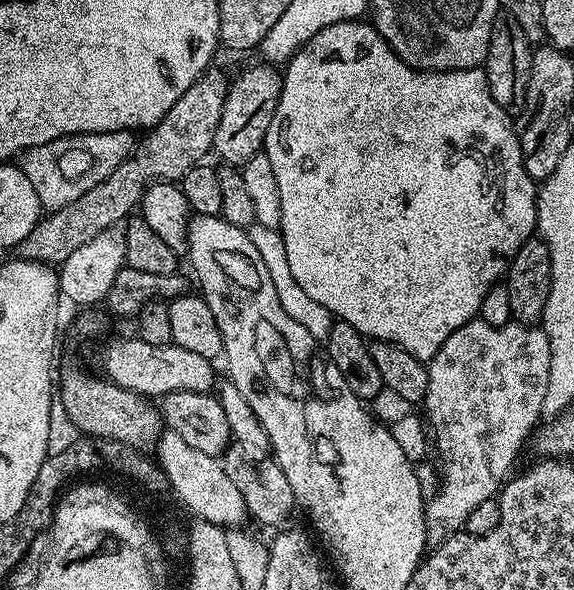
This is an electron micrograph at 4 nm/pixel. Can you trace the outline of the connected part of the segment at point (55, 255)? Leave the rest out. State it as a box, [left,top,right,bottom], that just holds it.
[18,70,229,265]

